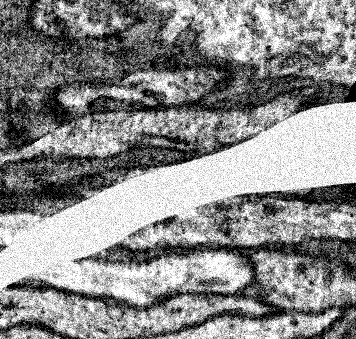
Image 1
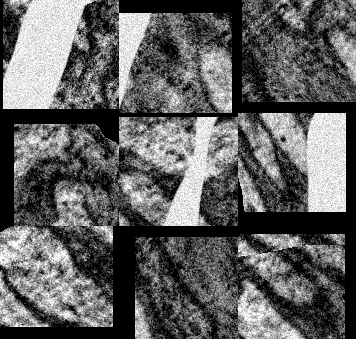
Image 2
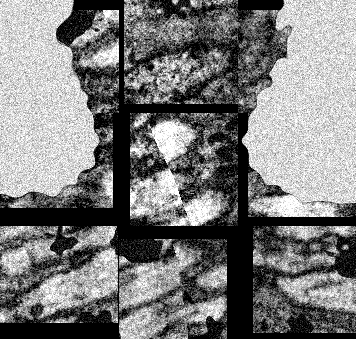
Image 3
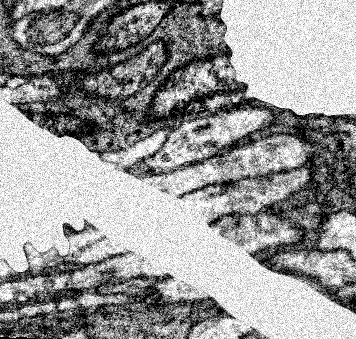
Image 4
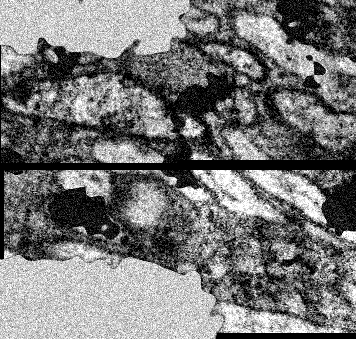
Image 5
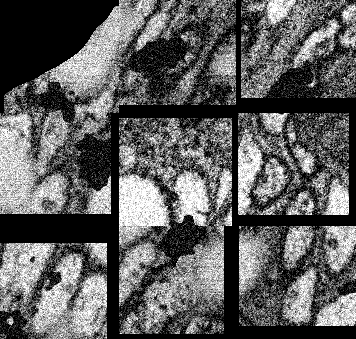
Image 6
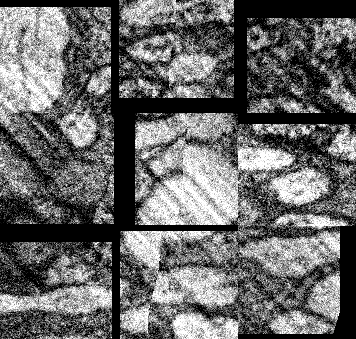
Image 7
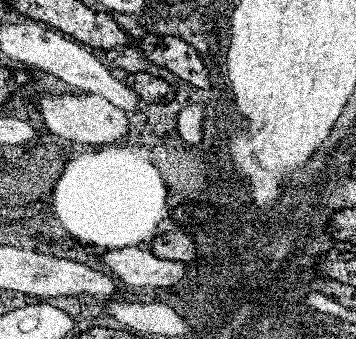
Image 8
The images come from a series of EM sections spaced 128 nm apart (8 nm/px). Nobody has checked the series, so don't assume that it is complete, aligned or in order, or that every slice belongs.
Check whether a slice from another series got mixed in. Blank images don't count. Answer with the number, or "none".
none

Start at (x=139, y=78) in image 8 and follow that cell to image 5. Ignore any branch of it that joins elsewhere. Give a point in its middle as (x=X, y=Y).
(x=236, y=107)

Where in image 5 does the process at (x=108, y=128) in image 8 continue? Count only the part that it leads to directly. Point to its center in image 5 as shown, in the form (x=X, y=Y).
(x=230, y=190)

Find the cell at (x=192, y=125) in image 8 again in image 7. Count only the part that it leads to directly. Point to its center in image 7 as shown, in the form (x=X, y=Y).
(x=82, y=129)

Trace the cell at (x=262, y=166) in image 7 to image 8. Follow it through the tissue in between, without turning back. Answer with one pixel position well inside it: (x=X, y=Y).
(x=13, y=132)

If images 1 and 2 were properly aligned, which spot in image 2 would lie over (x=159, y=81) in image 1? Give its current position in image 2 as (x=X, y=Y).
(x=96, y=42)

